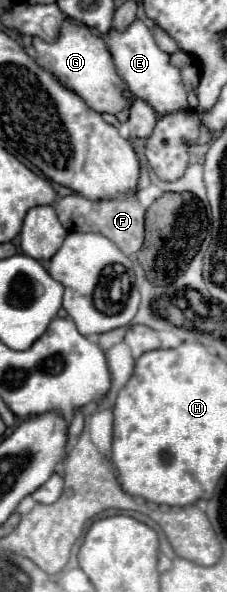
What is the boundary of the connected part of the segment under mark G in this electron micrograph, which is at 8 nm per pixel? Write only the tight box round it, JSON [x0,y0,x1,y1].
[33,22,129,114]

